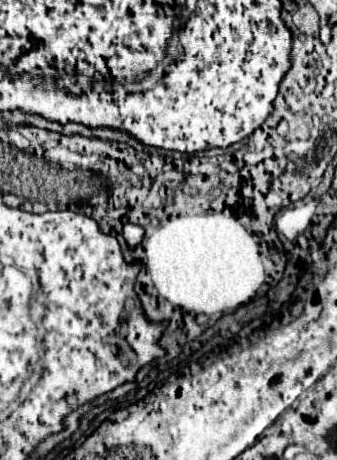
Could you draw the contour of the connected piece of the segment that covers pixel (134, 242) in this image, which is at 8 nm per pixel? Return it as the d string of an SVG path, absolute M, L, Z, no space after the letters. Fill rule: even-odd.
M125 224L123 226L123 236L127 240L127 244L129 244L131 250L141 244L143 234L145 234L145 230L141 226L137 226L137 224Z

